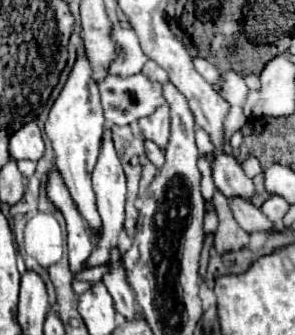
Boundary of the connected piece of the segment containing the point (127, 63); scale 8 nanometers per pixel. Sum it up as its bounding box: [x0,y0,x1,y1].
[109,26,149,76]

